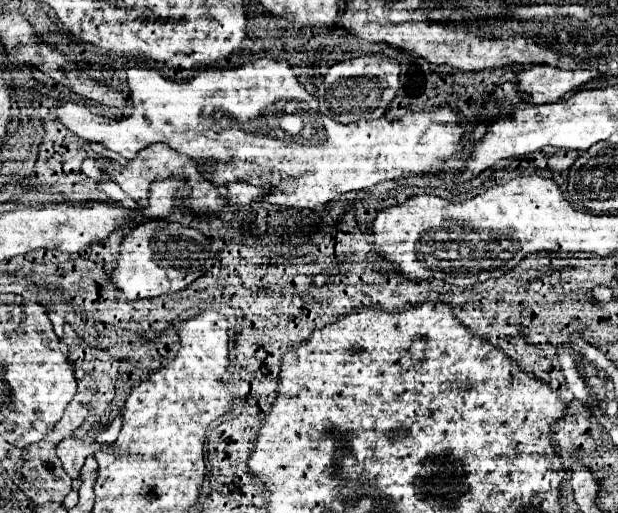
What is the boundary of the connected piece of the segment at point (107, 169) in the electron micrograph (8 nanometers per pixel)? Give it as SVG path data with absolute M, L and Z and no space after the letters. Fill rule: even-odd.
M151 144L147 148L143 148L133 160L129 160L129 164L121 166L119 162L113 162L113 160L107 160L107 158L95 158L101 166L101 174L105 180L111 180L111 182L117 182L133 200L145 200L149 196L149 184L159 176L159 178L167 178L171 174L179 174L183 176L185 180L191 180L195 176L195 166L181 166L177 168L173 158L179 158L175 150L171 150L167 144Z

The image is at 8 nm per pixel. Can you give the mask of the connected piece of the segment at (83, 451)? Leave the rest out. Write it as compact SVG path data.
M69 436L57 444L57 456L63 462L63 468L71 478L79 476L83 462L87 456L93 456L99 450L115 450L113 444L99 444L99 442L83 442L75 436Z

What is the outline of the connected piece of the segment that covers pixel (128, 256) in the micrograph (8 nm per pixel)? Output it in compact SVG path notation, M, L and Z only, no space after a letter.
M147 220L131 228L121 240L119 258L109 274L109 282L125 294L127 300L157 298L187 288L193 280L203 276L215 262L211 242L195 228L185 228L177 222Z

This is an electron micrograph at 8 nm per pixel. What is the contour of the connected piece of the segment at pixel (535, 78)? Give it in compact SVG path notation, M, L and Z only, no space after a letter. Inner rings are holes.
M533 66L517 74L517 88L533 104L557 102L567 92L597 78L597 70L561 70L557 66Z

